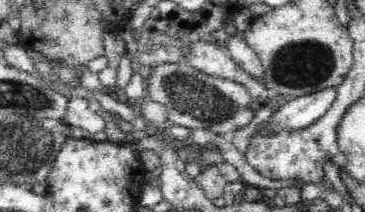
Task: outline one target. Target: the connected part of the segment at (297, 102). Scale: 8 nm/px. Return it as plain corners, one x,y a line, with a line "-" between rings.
337,86
326,87
315,93
285,102
279,109
273,110
273,115
268,122
259,125
253,137
255,135
269,137
283,129
295,131
295,129
305,129
305,127
317,123
317,120
325,115
335,101
337,89

